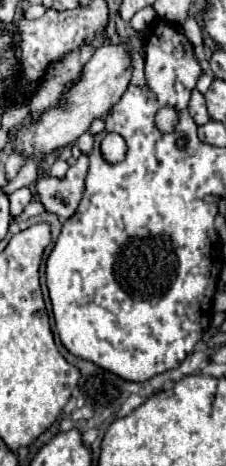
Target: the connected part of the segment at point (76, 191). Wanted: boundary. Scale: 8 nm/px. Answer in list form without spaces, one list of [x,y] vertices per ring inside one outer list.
[[[81,155],[77,163],[69,167],[63,179],[41,177],[37,181],[37,193],[45,209],[53,211],[63,219],[69,219],[77,211],[77,205],[81,201],[87,169],[89,169],[89,159],[87,155]]]

